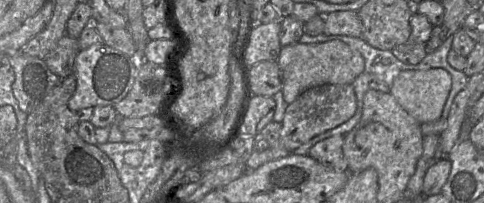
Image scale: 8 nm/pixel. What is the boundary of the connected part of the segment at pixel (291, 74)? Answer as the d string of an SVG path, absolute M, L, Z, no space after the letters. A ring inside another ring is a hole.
M340 40L323 43L296 42L281 48L277 63L282 72L282 93L290 104L307 89L324 84L352 84L364 70L364 58L359 51Z

